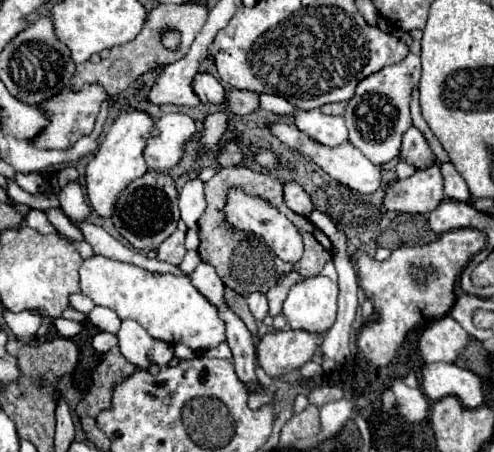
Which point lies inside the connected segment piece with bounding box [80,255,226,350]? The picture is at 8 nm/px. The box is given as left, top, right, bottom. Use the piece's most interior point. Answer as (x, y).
(169, 307)

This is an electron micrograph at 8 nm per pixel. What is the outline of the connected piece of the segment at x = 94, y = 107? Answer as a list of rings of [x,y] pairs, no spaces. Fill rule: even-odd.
[[[84,84],[80,90],[72,90],[70,86],[64,86],[60,94],[54,94],[52,98],[46,98],[44,102],[38,102],[36,108],[48,118],[48,126],[40,130],[40,138],[36,138],[36,148],[40,150],[68,150],[68,146],[76,144],[76,138],[82,138],[84,134],[92,132],[92,126],[96,124],[96,114],[100,112],[100,106],[104,98],[112,98],[104,86],[100,84]]]

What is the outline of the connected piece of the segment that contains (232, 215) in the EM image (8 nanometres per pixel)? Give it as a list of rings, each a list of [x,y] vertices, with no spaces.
[[[232,188],[226,194],[226,202],[224,202],[222,214],[224,214],[224,224],[228,228],[232,228],[232,230],[244,230],[244,232],[252,232],[252,234],[260,236],[270,246],[270,250],[278,258],[282,258],[284,262],[294,264],[294,262],[298,262],[302,258],[302,254],[304,254],[304,242],[300,238],[300,232],[270,202],[264,202],[262,198],[256,198],[252,194],[244,194],[244,190],[240,190],[240,188]]]

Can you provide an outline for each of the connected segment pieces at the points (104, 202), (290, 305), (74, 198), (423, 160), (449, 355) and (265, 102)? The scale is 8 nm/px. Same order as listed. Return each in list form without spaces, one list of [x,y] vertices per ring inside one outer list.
[[[130,110],[130,112],[122,112],[112,128],[108,130],[106,138],[102,140],[100,148],[96,150],[96,154],[92,156],[92,160],[86,164],[86,192],[88,192],[88,200],[90,200],[90,206],[94,208],[94,212],[100,216],[100,218],[108,218],[112,214],[112,208],[114,208],[114,200],[116,196],[134,180],[134,178],[140,178],[148,168],[146,168],[146,162],[142,158],[142,148],[146,144],[146,138],[150,134],[156,134],[154,130],[154,120],[144,114],[144,112],[136,112],[136,110]]]
[[[324,276],[296,282],[284,300],[284,316],[290,328],[326,334],[336,320],[338,284]]]
[[[68,182],[66,188],[62,188],[58,192],[58,198],[60,198],[60,204],[62,204],[62,210],[64,214],[74,220],[74,222],[84,222],[90,208],[88,204],[84,204],[84,198],[82,198],[82,190],[76,182]]]
[[[408,128],[404,138],[402,138],[402,150],[400,150],[400,160],[408,162],[410,166],[424,170],[432,164],[436,164],[436,158],[432,154],[432,150],[428,148],[426,138],[422,136],[422,132],[418,128]]]
[[[444,316],[440,320],[430,322],[420,338],[418,350],[422,360],[428,362],[454,362],[458,352],[466,346],[468,332],[452,318]]]
[[[260,94],[260,106],[282,116],[290,116],[294,112],[294,106],[286,98],[280,98],[276,94]]]

